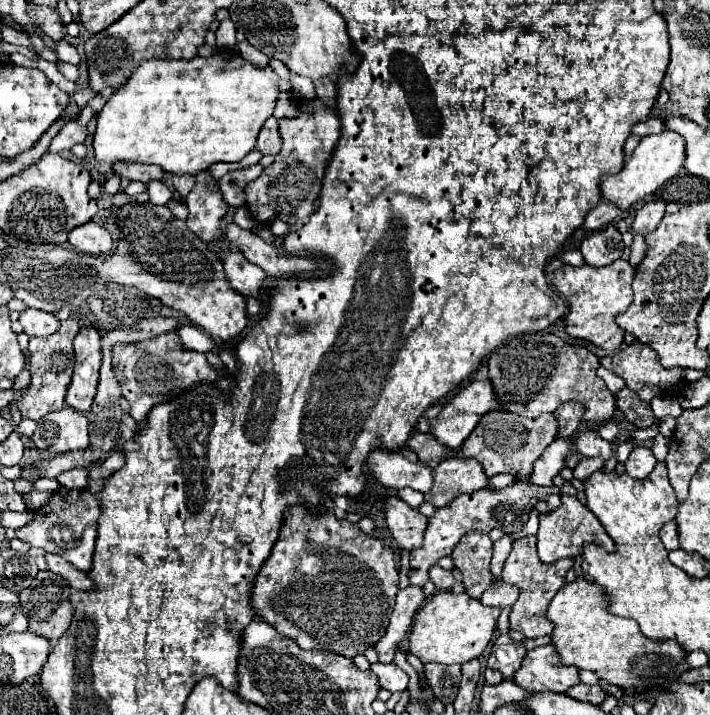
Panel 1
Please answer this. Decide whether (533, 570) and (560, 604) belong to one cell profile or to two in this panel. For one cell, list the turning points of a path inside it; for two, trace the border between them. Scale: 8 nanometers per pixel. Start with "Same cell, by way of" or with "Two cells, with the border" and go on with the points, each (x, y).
Two cells, with the border (551, 636), (554, 625), (546, 618), (547, 607), (551, 599), (557, 594), (557, 591), (566, 583)

